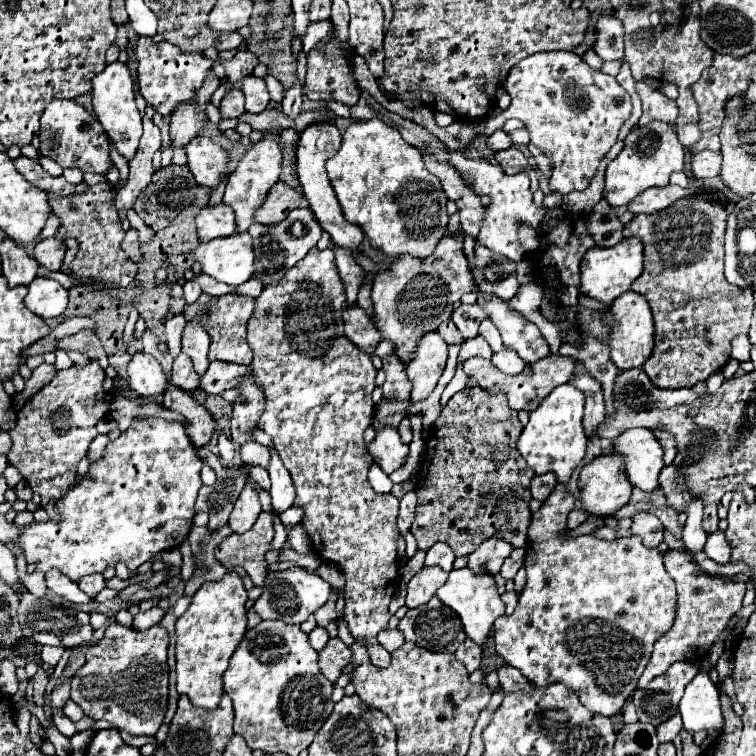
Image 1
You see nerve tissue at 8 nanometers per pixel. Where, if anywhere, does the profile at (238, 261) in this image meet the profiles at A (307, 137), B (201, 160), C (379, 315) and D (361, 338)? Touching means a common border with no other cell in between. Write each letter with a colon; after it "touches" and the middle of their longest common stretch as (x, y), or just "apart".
A: apart
B: apart
C: apart
D: apart

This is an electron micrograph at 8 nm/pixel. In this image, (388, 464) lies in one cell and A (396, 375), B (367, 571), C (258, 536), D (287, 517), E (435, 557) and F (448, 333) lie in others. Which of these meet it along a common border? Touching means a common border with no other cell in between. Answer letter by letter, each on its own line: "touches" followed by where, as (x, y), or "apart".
A: apart
B: touches (369, 454)
C: apart
D: apart
E: apart
F: apart

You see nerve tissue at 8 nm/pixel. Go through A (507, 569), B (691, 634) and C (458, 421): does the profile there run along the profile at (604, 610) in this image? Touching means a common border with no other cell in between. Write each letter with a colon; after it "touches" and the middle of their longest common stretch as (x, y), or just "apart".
A: touches (524, 556)
B: touches (672, 622)
C: touches (527, 530)

